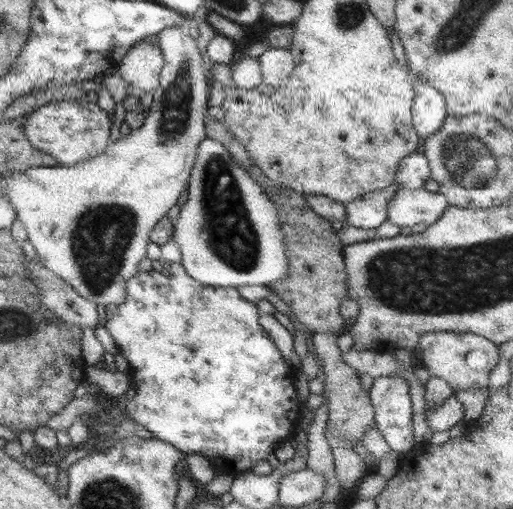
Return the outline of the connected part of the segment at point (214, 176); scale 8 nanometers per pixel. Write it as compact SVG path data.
M206 139L199 144L198 157L192 167L187 191L173 228L173 240L182 253L181 264L193 279L206 286L235 289L250 285L269 287L285 278L289 272L280 216L271 195L254 182L250 171L236 165L230 151L220 141Z

